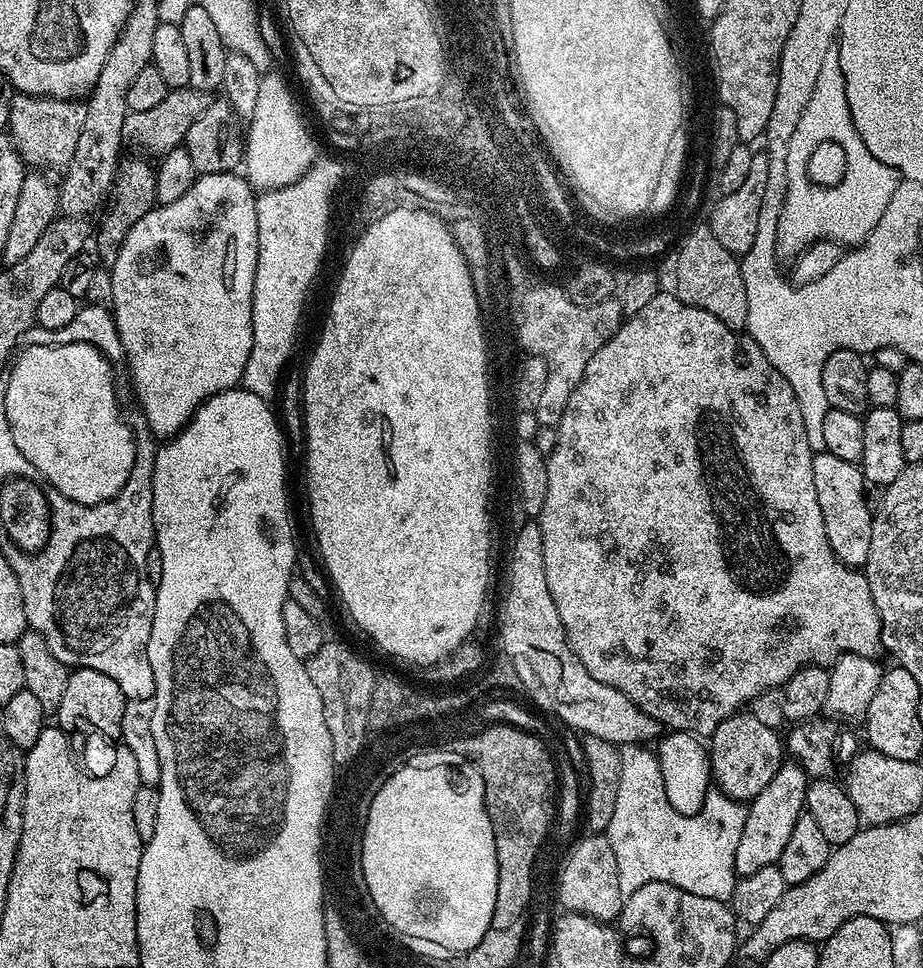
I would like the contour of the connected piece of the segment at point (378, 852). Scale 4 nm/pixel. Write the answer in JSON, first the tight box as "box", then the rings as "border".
{"box":[366,769,498,951],"border":[[[431,769],[422,772],[407,772],[396,776],[396,781],[389,785],[389,789],[380,794],[380,797],[372,803],[372,828],[366,830],[366,868],[372,868],[372,886],[374,894],[380,896],[380,909],[382,910],[381,918],[388,916],[396,928],[404,928],[404,932],[412,932],[412,936],[424,936],[428,940],[436,940],[439,944],[448,944],[448,948],[464,948],[468,951],[468,944],[478,946],[488,929],[492,927],[492,915],[494,914],[494,898],[498,894],[498,862],[496,861],[496,847],[494,846],[494,830],[486,810],[486,802],[482,799],[482,785],[476,780],[472,772],[464,773],[458,770]]]}

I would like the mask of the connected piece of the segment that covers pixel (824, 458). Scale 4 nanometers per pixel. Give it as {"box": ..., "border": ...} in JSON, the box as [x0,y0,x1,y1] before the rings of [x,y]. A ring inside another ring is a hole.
{"box":[813,452,873,570],"border":[[[829,452],[813,455],[814,490],[818,490],[818,506],[822,506],[822,522],[826,522],[826,536],[830,538],[830,550],[838,559],[857,570],[863,569],[870,554],[870,530],[872,529],[873,509],[868,509],[864,497],[866,481],[859,464],[842,462]]]}

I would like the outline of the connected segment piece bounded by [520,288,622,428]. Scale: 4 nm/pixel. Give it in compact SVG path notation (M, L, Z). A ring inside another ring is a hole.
M553 288L535 292L527 300L526 318L523 319L520 335L528 348L543 353L551 361L550 383L547 384L546 394L534 405L539 426L555 428L559 424L566 410L566 402L570 402L570 394L574 394L586 370L586 362L590 362L590 358L602 350L604 343L620 329L621 323L616 304L606 303L603 307L584 311L584 308L574 308Z

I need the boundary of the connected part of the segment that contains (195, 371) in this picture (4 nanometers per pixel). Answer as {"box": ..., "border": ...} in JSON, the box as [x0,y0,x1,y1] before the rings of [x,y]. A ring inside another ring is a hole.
{"box":[110,172,258,438],"border":[[[219,172],[218,174],[197,175],[196,180],[178,198],[169,204],[162,204],[151,208],[143,218],[134,222],[130,234],[126,234],[126,242],[122,242],[122,250],[118,250],[118,258],[110,266],[113,280],[113,298],[110,303],[110,311],[116,319],[118,326],[118,338],[122,338],[124,347],[124,360],[128,364],[128,372],[132,375],[132,388],[136,391],[136,400],[144,411],[143,423],[151,430],[153,437],[171,438],[177,432],[182,431],[188,424],[189,418],[198,410],[202,402],[206,402],[214,394],[225,392],[237,387],[244,379],[246,362],[250,358],[250,346],[252,345],[252,295],[254,294],[254,270],[258,262],[258,214],[256,213],[256,197],[251,184],[243,175],[236,172]],[[167,220],[172,220],[172,252],[164,256],[164,264],[157,268],[151,268],[135,252],[156,252],[164,244],[164,231],[167,230]]]}

